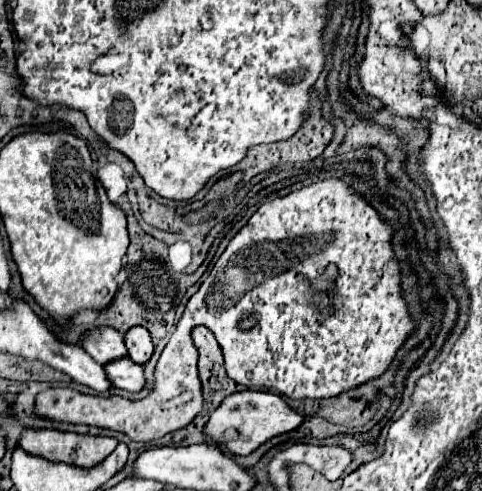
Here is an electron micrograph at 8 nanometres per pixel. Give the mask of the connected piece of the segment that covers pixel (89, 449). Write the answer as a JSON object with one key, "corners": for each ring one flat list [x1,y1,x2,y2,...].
{"corners":[[22,427,20,447,28,453,48,457,52,461,66,461,80,467,92,467,100,463,112,449,116,449,116,437,72,433,58,429,32,429]]}

